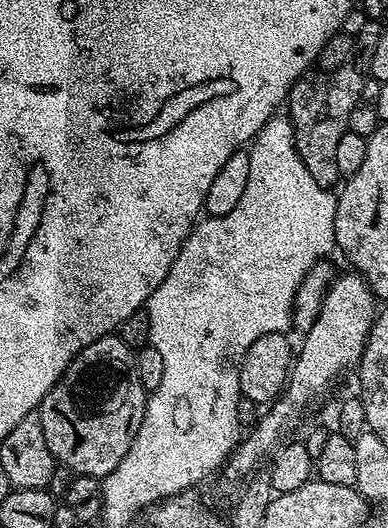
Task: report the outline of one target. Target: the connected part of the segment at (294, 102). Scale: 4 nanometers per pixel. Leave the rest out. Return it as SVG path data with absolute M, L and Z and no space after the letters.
M354 67L331 73L314 71L299 77L290 87L288 116L294 132L294 146L304 167L308 167L308 175L312 175L320 187L333 190L339 184L336 146L349 130L348 115L352 115L352 107L362 100L362 77Z

